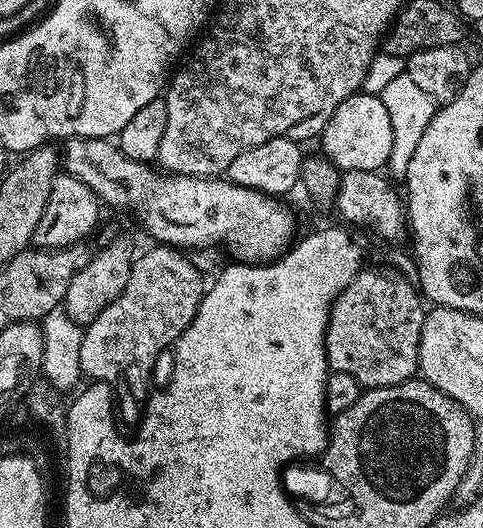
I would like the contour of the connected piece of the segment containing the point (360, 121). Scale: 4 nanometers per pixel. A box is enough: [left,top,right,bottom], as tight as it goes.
[321,93,393,172]

